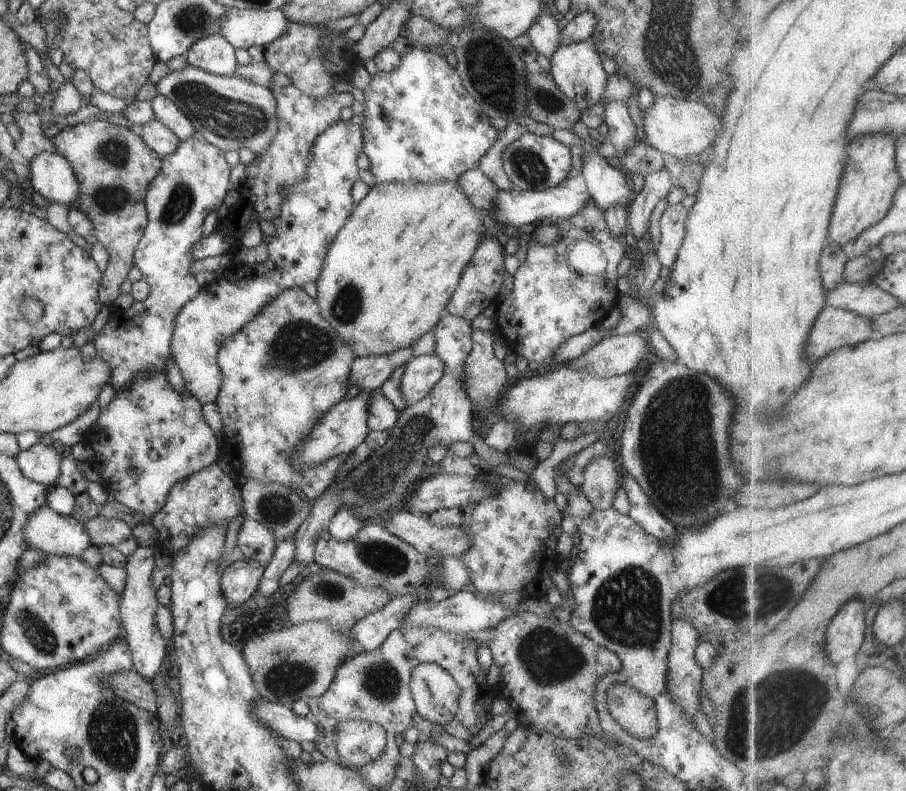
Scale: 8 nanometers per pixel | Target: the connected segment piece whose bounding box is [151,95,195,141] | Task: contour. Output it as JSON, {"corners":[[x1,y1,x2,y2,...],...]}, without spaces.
{"corners":[[156,95,151,100,151,107,154,119,167,126,181,141,195,133,192,121,164,95]]}

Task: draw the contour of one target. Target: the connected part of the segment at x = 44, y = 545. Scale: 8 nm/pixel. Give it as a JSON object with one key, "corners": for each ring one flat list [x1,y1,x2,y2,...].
{"corners":[[47,504,26,521,24,540,29,548,47,554,80,556,91,540,81,522,72,515,58,514]]}

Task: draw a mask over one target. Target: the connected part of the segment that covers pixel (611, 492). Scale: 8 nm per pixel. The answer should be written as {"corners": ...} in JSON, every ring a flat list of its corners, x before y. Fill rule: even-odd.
{"corners":[[606,455,594,457,583,472,583,483,579,490,589,499,596,510,612,508,618,487,622,485,620,463]]}

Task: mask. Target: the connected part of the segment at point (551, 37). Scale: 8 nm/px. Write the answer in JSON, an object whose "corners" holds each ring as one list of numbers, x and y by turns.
{"corners":[[543,9,526,32,532,46,548,58,560,47,560,28,558,28,557,19,558,17,553,16,547,9]]}

